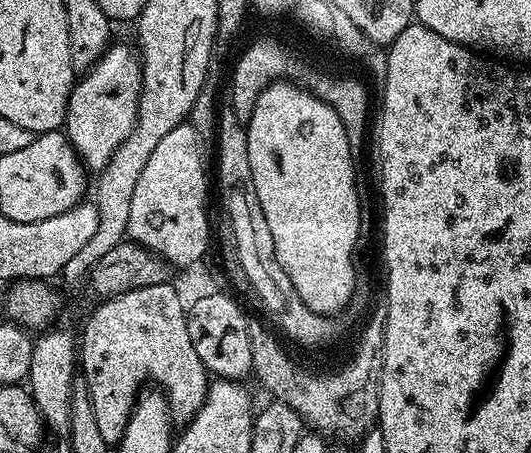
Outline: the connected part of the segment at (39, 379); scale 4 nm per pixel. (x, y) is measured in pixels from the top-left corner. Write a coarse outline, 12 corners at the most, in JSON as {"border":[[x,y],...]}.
{"border":[[69,330],[36,335],[27,389],[41,421],[69,433],[79,346]]}

